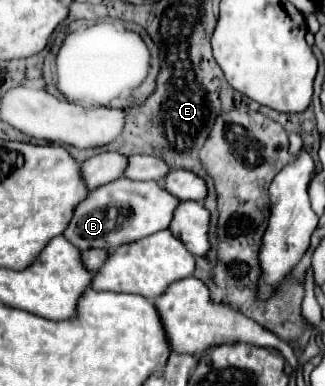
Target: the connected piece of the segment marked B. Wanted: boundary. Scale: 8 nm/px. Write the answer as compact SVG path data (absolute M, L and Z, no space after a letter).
M119 178L89 190L87 198L75 206L73 218L69 220L61 236L77 246L81 252L89 248L111 250L119 244L135 242L141 236L165 230L171 222L171 212L175 210L175 204L179 204L179 200L175 200L175 196L171 196L169 192L163 192L157 182L135 182Z

